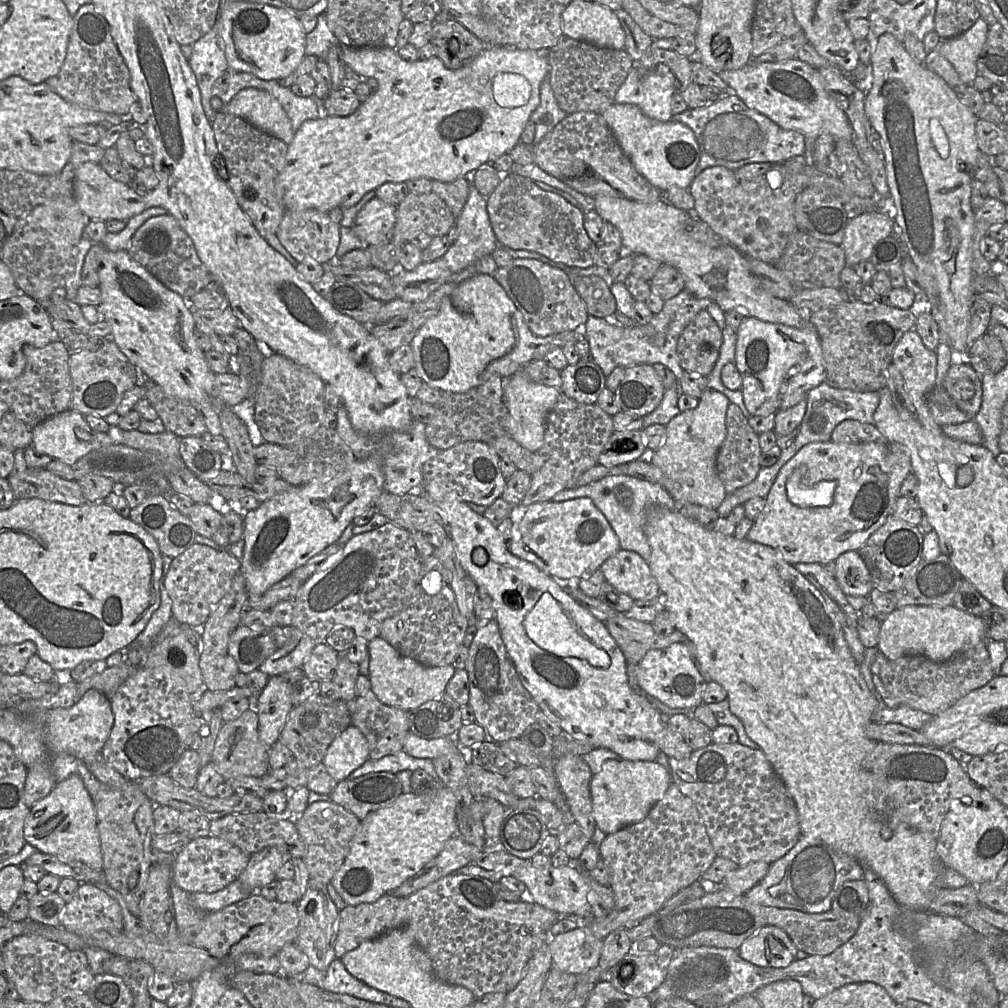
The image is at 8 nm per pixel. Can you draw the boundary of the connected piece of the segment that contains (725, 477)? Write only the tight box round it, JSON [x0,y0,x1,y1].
[716,402,761,495]

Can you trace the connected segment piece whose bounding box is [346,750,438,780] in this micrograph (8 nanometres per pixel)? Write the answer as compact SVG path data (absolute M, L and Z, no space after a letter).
M403 750L382 757L379 760L366 760L362 766L354 770L346 780L352 780L360 776L374 772L390 772L397 774L403 770L415 771L422 769L427 772L434 780L438 780L437 773L431 759L415 758Z

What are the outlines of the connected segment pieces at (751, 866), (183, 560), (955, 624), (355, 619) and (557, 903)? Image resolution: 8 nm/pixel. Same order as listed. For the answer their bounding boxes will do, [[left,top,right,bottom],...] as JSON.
[[718,861,770,895],[165,543,241,627],[877,605,987,662],[258,521,421,677],[506,856,594,918]]

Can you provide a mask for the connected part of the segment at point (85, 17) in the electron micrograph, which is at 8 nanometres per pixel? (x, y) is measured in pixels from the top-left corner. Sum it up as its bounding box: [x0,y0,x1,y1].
[45,2,137,114]

